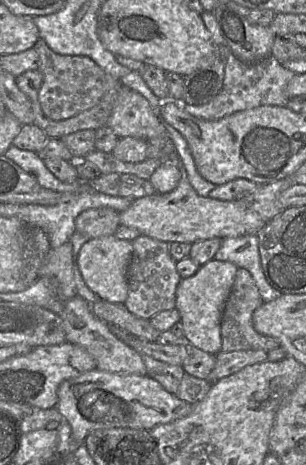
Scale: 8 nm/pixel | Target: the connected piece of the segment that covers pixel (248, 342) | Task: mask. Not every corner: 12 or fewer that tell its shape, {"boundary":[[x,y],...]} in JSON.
{"boundary":[[238,268],[221,319],[221,351],[270,350],[278,339],[253,327],[263,303]]}

